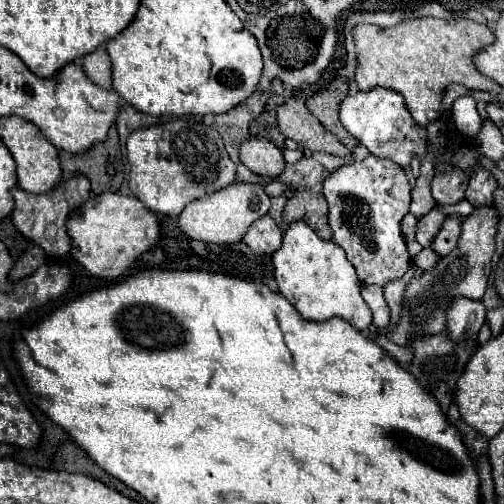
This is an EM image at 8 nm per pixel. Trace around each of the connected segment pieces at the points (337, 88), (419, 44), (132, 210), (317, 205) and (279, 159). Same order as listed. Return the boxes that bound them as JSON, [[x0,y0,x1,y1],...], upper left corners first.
[[306,79,358,151],[354,17,502,127],[68,193,160,279],[282,189,332,239],[240,137,286,177]]

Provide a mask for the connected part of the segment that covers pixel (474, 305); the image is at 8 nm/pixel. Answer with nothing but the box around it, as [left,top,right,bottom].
[446,299,486,339]

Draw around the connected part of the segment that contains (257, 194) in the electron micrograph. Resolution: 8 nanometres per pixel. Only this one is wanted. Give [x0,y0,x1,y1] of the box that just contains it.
[178,183,270,245]

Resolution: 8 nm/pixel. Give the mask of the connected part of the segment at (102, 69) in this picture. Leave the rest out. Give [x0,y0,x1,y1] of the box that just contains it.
[82,47,112,89]

